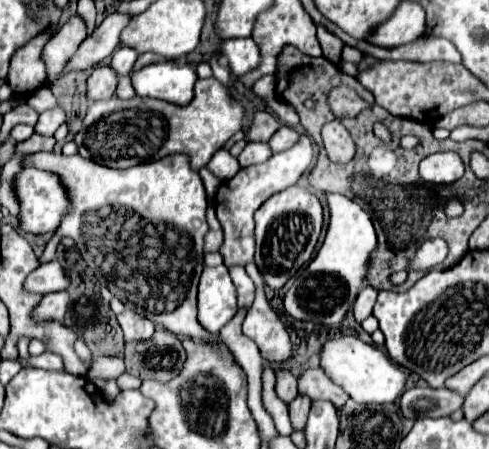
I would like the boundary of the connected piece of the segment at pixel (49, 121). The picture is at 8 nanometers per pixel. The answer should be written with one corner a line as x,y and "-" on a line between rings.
56,107
56,109
50,109
50,111
46,111
46,113
42,113
40,117
38,117
38,123
36,123
36,133
38,135
54,135
54,131
62,125
66,121
66,115
64,115
64,111
60,109
60,107

